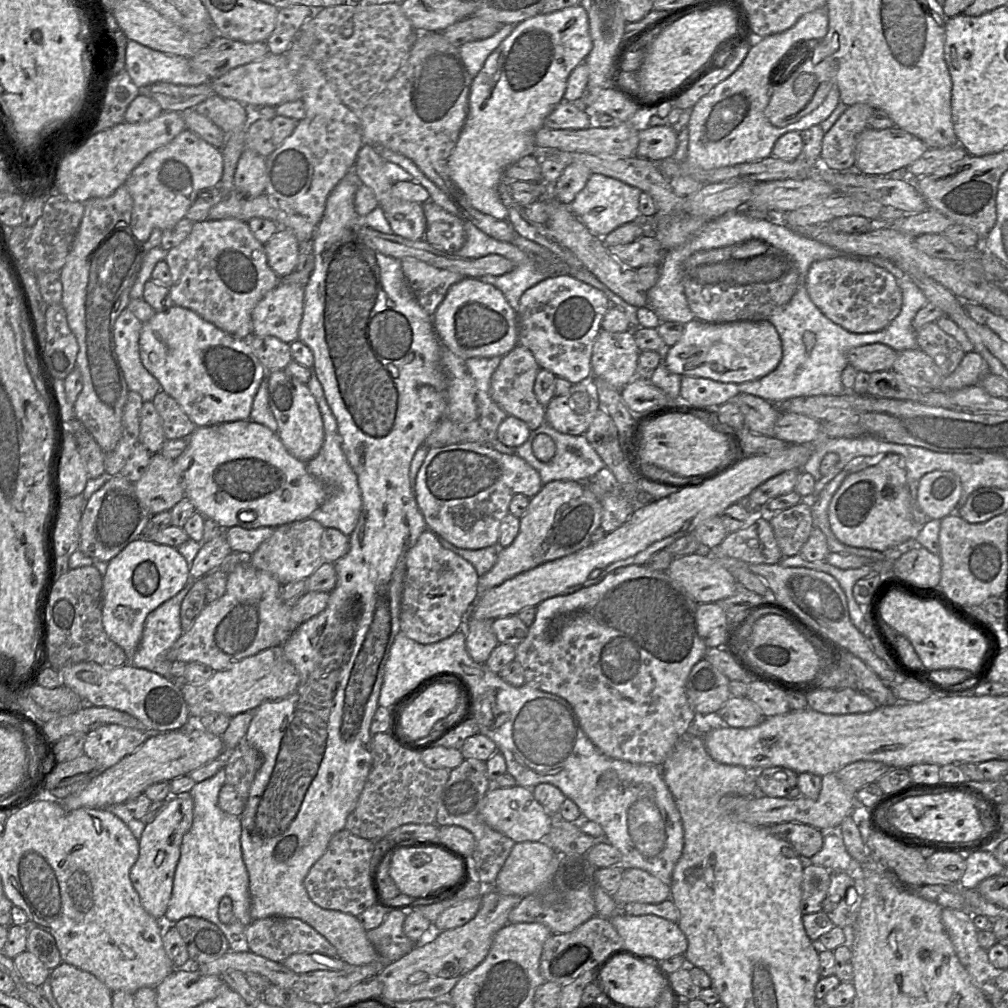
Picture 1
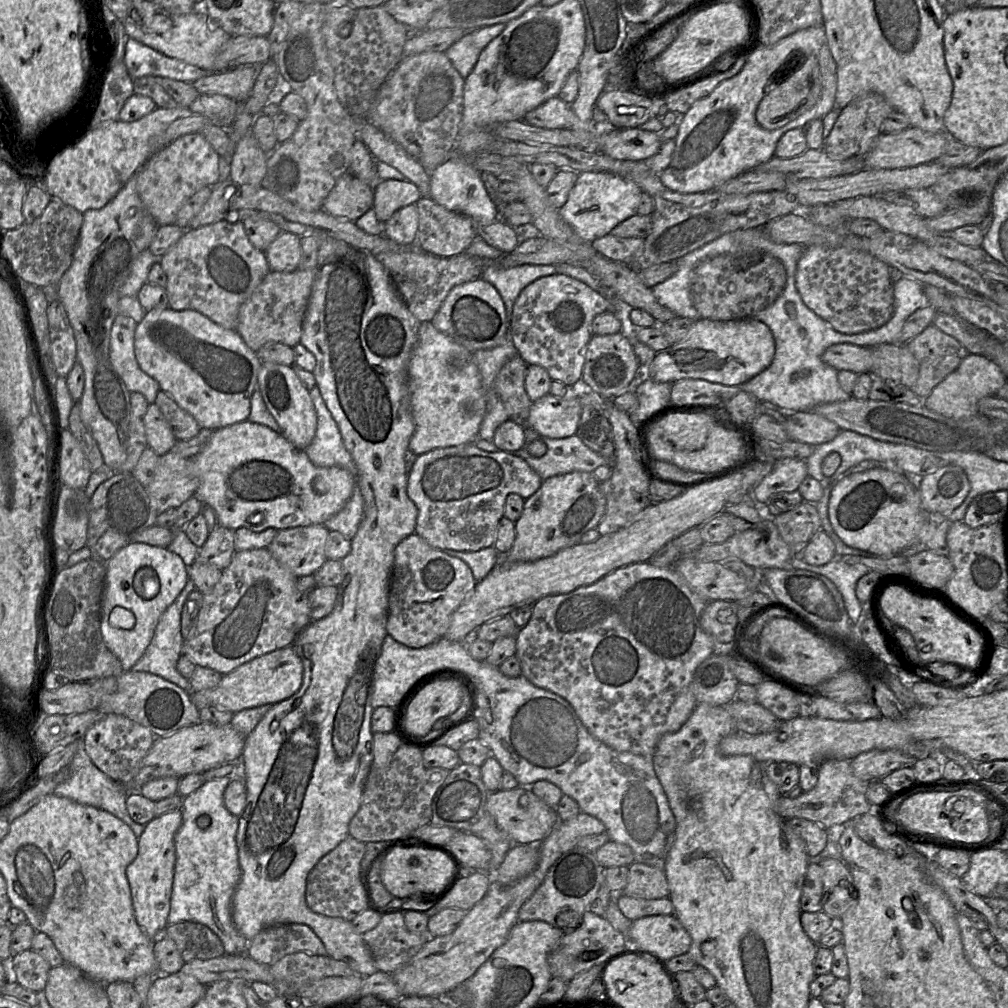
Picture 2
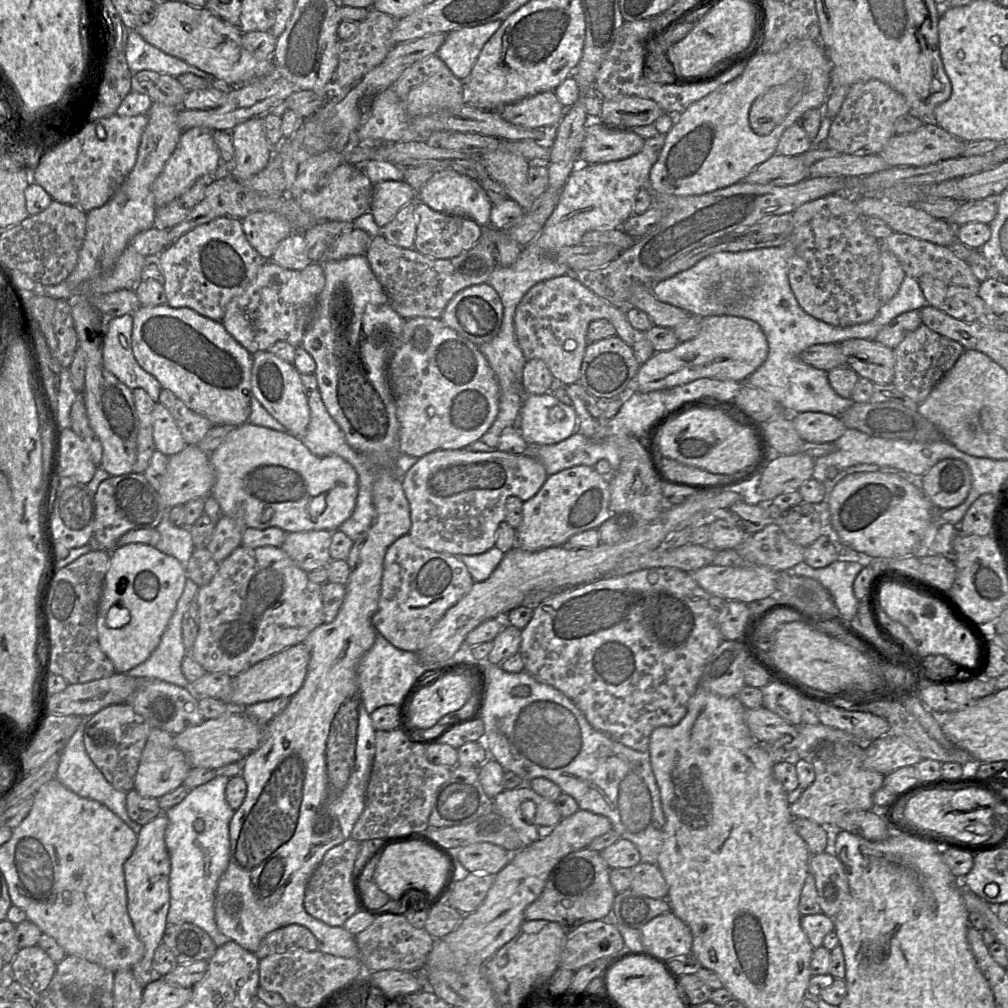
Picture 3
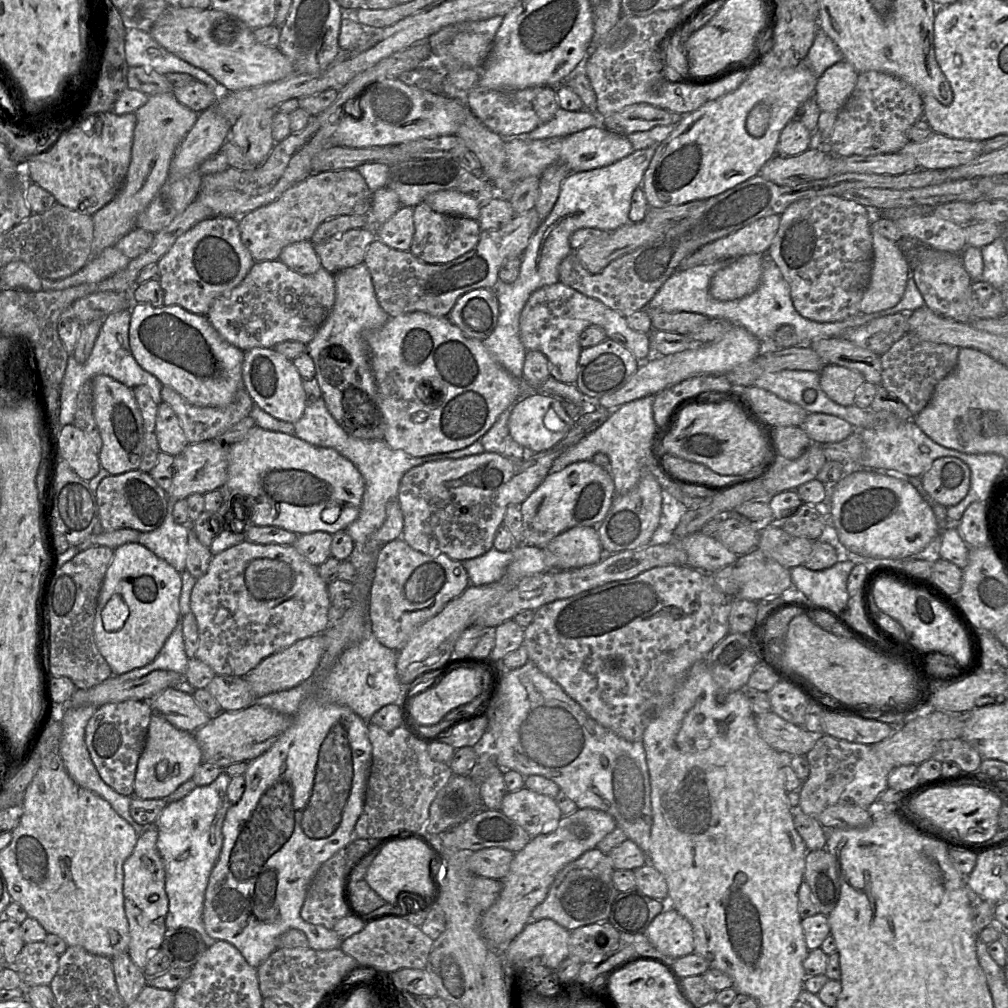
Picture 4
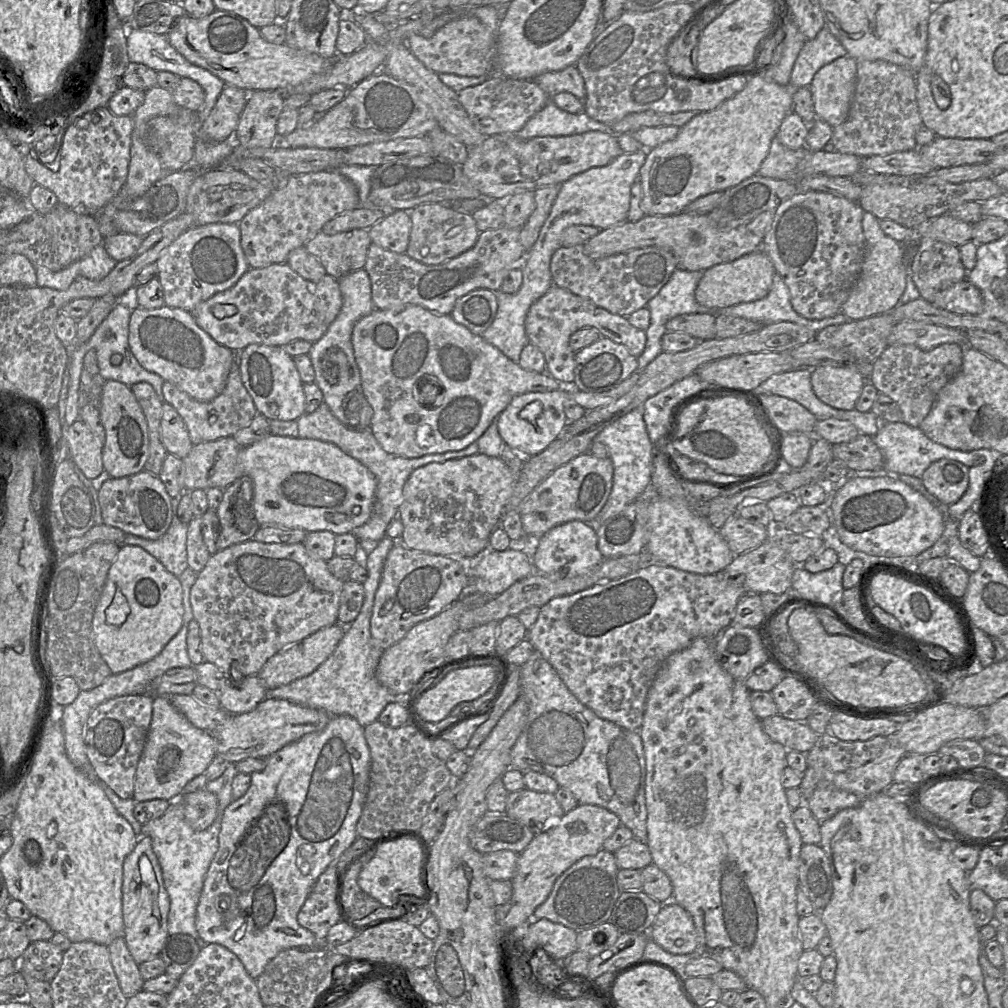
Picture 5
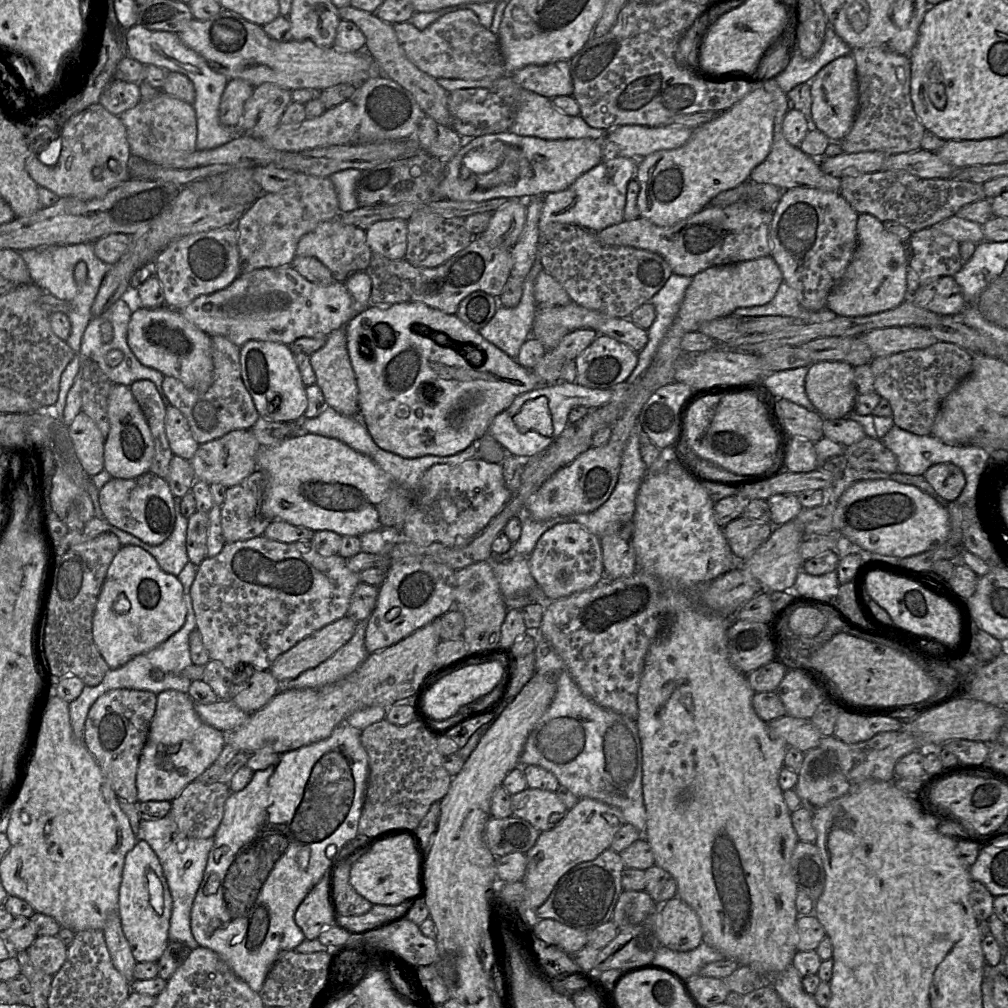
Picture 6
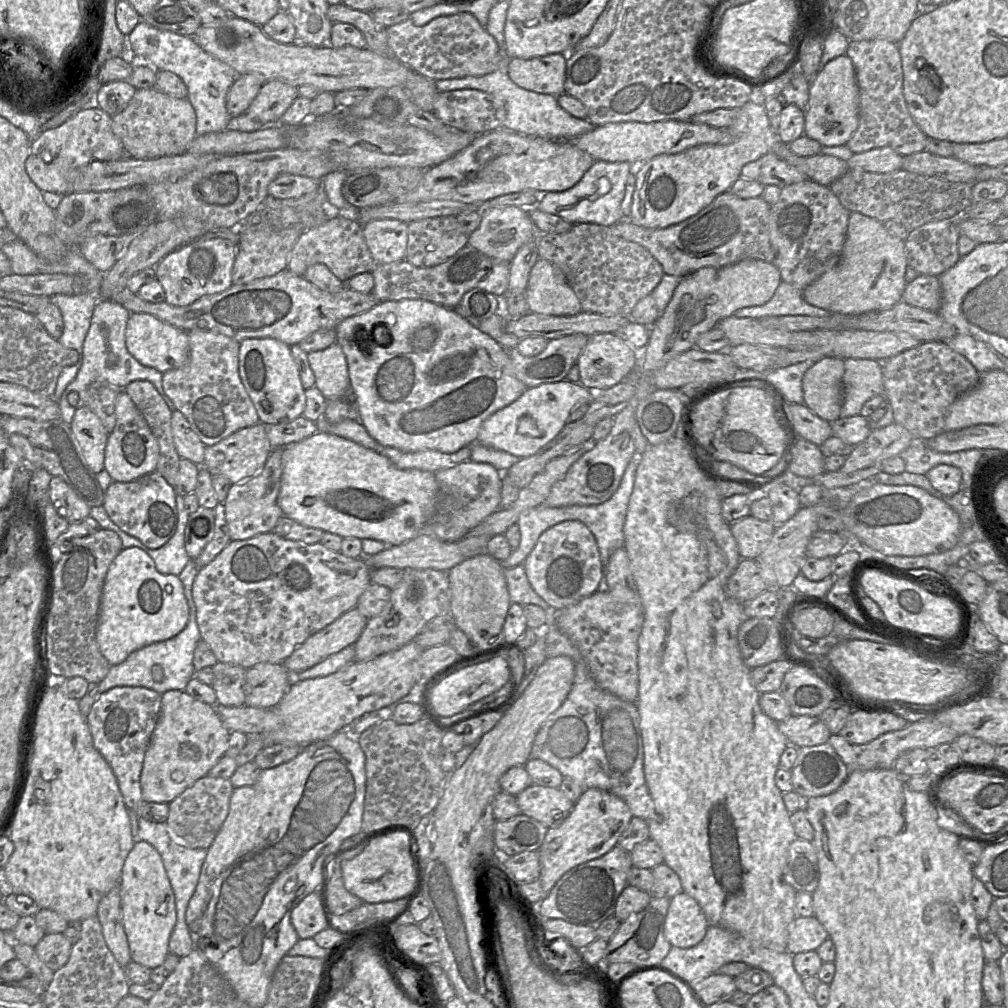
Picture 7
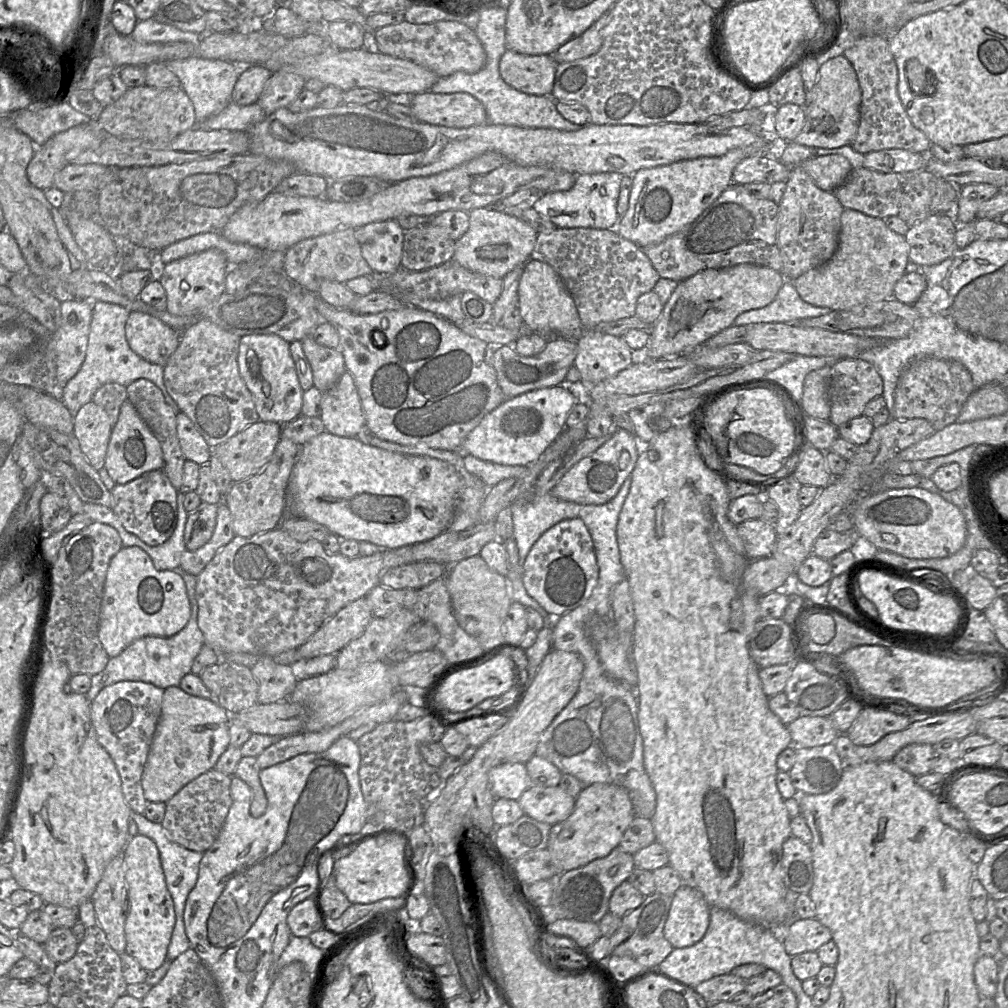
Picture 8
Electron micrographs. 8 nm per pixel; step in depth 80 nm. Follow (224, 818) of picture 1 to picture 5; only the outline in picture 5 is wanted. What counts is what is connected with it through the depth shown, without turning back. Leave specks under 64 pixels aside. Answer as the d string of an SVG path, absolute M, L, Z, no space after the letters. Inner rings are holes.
M226 768L221 776L209 781L205 789L215 794L218 800L218 814L215 821L203 831L193 830L187 823L180 797L171 804L167 811L159 818L153 819L141 827L141 834L152 841L153 851L162 870L164 886L170 899L167 928L169 934L187 934L192 936L200 948L205 943L196 929L196 909L200 898L203 882L219 845L219 833L224 810L234 800L232 782L238 772L233 768Z

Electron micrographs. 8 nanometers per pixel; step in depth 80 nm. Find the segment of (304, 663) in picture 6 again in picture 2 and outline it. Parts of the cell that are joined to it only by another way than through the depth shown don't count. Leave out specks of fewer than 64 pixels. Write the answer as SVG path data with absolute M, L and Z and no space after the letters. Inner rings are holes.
M293 646L280 648L258 656L223 675L220 683L211 689L191 692L191 699L199 711L208 706L237 713L244 709L280 703L301 687L303 681L303 663Z

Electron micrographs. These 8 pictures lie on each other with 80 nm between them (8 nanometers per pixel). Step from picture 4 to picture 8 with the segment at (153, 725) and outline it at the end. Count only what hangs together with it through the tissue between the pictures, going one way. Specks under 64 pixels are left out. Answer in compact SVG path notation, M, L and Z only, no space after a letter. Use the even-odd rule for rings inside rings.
M180 686L164 690L162 710L142 773L142 787L148 802L168 802L181 788L203 773L214 769L220 756L230 745L231 715L215 699L200 698L183 691Z

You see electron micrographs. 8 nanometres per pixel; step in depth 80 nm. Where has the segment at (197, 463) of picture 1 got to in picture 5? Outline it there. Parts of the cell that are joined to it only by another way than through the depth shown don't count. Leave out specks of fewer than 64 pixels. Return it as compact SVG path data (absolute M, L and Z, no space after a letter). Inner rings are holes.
M269 434L242 447L238 457L242 476L250 477L254 485L254 508L249 525L254 523L261 526L300 528L306 532L331 531L339 535L354 532L370 518L376 494L374 475L358 460L331 442Z

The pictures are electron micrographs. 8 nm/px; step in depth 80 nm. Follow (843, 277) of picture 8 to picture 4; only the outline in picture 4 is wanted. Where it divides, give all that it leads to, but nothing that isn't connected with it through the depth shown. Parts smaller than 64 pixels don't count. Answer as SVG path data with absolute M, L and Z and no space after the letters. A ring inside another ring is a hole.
M871 222L871 235L872 235L872 240L873 240L873 265L872 265L869 285L860 303L859 313L863 313L863 314L871 314L871 313L880 312L897 305L897 303L901 300L905 292L905 288L906 288L906 284L907 284L907 280L909 276L908 261L905 255L903 254L902 250L900 249L899 245L885 238L880 233L875 231L872 228L872 222Z

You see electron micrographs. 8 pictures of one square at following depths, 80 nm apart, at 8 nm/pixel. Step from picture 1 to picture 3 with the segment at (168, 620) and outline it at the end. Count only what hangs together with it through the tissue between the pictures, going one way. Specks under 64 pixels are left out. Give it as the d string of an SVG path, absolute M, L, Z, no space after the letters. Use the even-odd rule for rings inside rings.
M187 577L182 595L158 646L146 661L125 674L137 678L156 678L190 688L191 684L182 672L182 660L187 655L182 639L182 619L189 603L196 599L198 589L196 583Z

